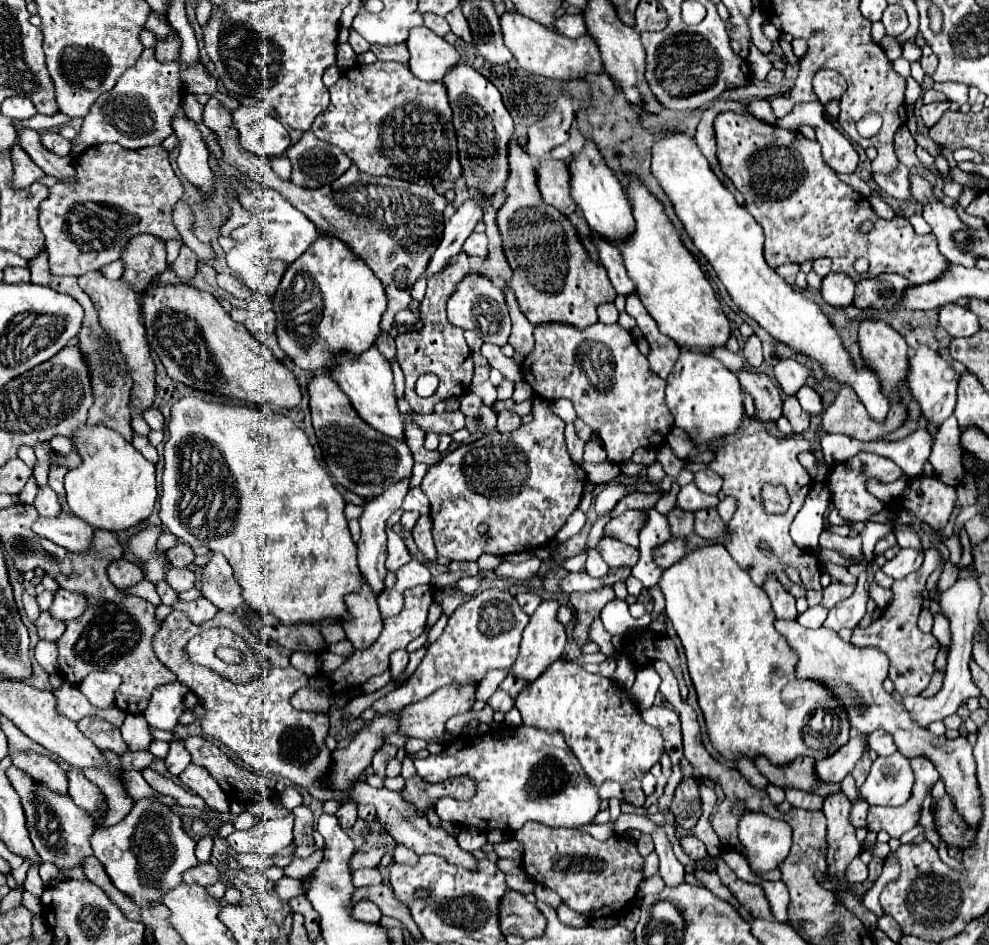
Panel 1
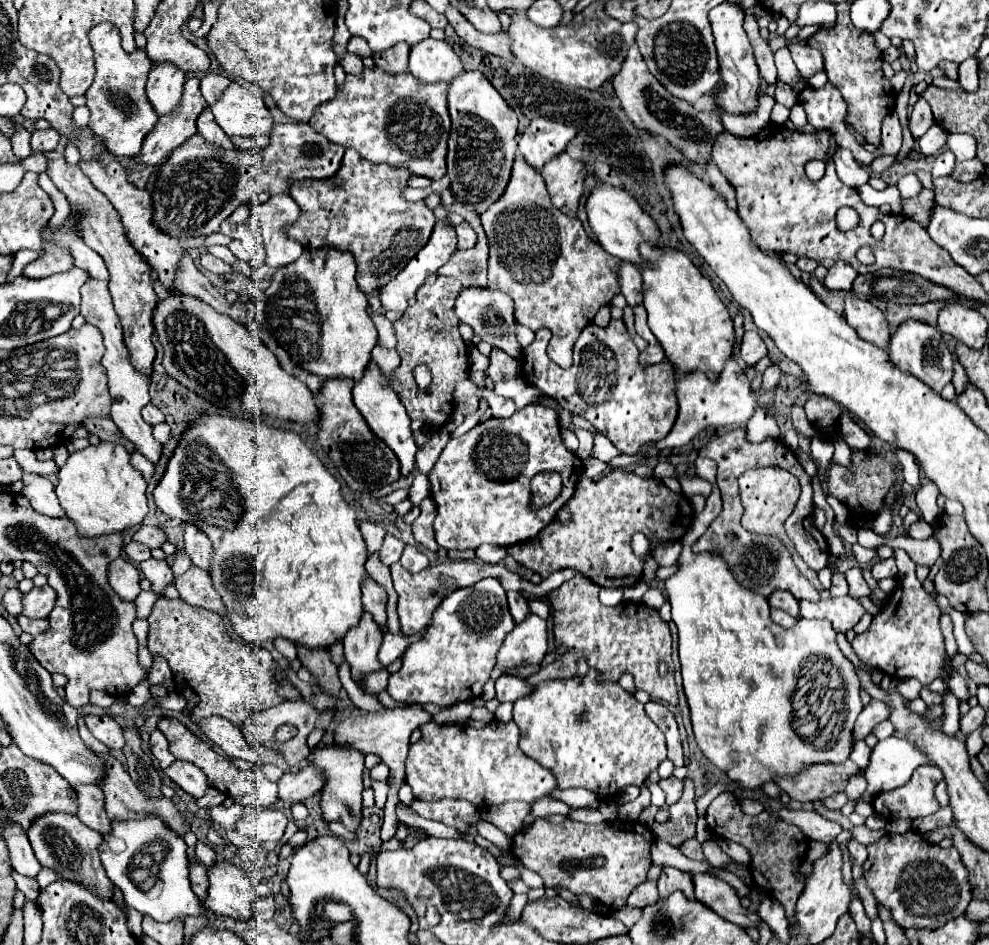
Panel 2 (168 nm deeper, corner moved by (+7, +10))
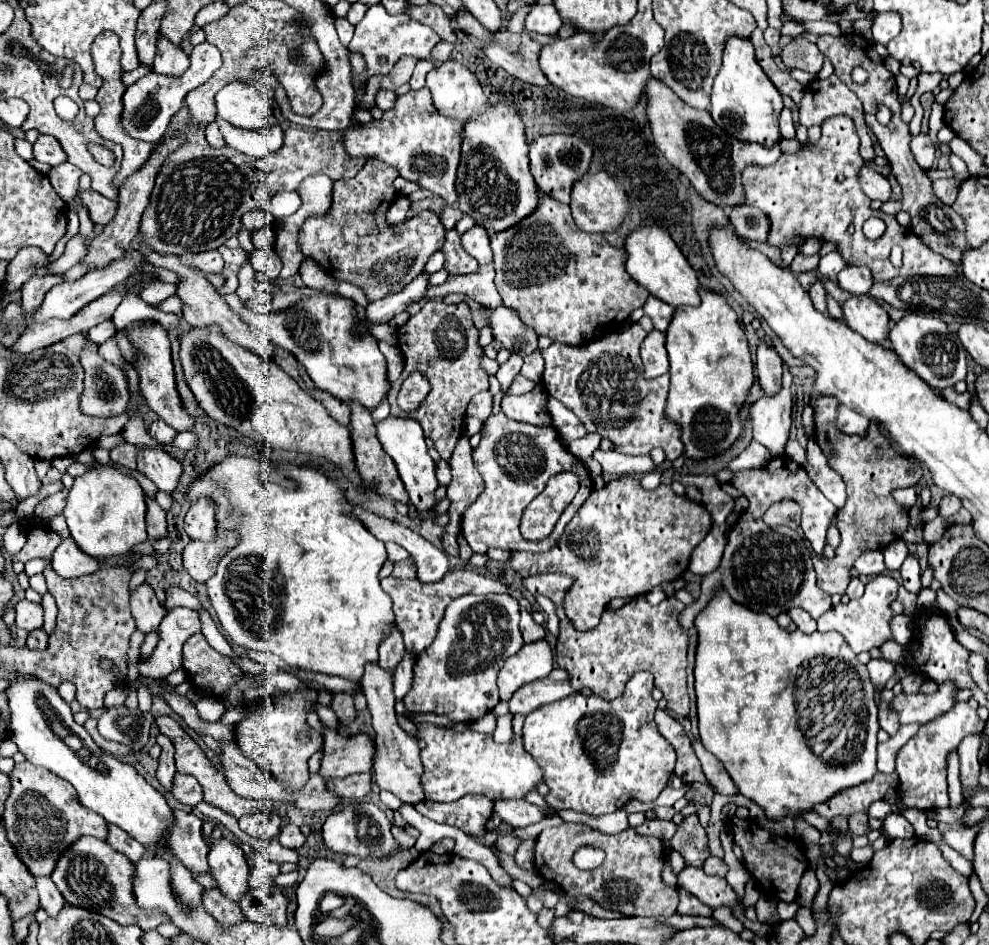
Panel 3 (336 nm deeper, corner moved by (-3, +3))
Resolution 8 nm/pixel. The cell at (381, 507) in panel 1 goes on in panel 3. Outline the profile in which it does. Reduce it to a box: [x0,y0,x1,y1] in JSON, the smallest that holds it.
[378,627,404,671]

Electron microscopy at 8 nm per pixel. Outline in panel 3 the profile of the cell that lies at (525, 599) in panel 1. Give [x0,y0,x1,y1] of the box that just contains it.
[520,609,546,643]

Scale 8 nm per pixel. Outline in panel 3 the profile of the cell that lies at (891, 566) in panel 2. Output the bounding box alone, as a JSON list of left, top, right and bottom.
[818,575,900,653]

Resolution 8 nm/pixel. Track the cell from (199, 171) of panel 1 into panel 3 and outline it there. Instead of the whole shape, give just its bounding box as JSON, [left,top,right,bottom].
[154,33,190,75]

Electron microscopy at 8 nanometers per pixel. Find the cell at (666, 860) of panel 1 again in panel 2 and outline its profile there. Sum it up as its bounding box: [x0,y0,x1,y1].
[658,866,694,900]

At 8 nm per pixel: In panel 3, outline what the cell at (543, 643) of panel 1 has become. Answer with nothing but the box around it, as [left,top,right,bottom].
[498,639,554,701]

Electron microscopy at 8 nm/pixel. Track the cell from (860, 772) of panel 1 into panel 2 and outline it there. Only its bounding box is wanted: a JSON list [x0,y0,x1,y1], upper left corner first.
[846,774,864,800]

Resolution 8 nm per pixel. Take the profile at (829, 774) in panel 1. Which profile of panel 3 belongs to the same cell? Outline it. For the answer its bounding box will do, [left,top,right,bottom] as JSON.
[892,681,958,725]

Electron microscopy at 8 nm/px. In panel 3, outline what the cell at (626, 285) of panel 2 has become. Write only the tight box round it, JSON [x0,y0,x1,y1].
[644,295,676,333]

